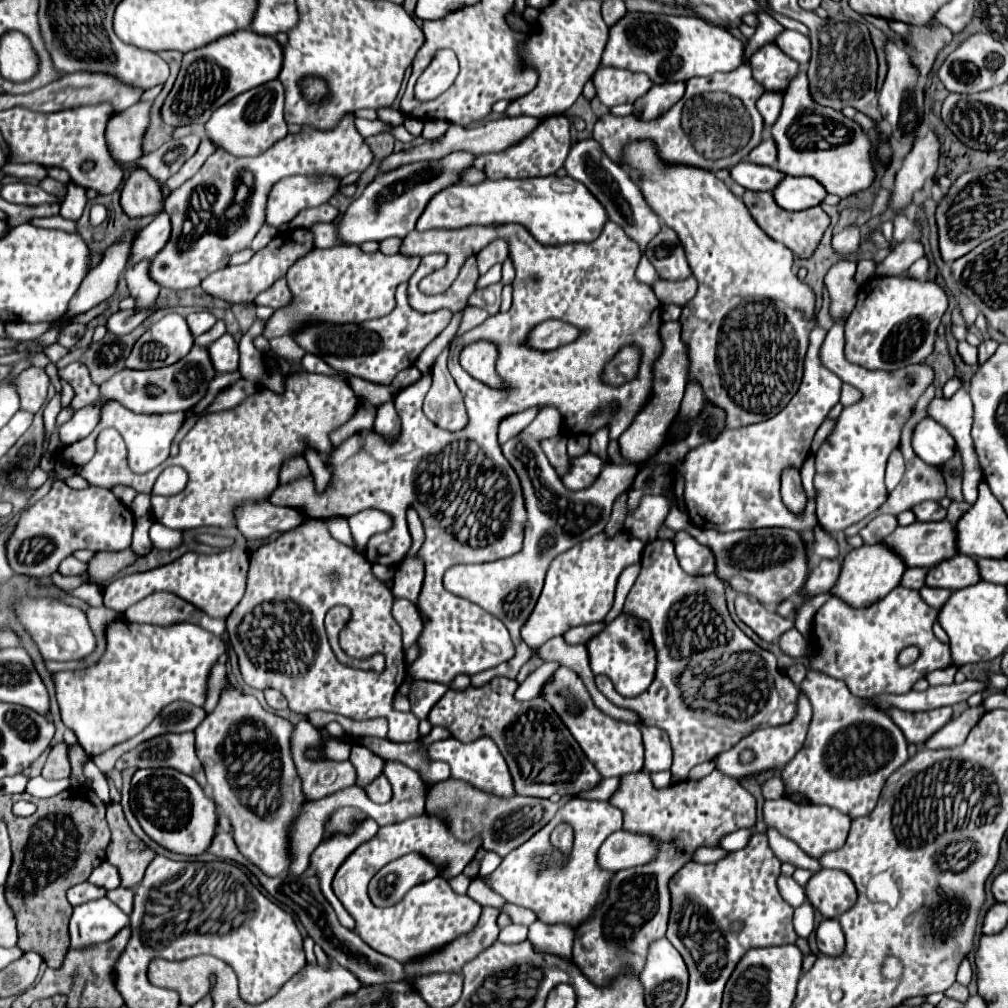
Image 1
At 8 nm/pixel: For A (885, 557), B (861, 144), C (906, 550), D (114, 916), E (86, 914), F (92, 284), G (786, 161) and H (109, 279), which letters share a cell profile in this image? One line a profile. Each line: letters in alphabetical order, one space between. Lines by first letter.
A
B G
C
D E
F H

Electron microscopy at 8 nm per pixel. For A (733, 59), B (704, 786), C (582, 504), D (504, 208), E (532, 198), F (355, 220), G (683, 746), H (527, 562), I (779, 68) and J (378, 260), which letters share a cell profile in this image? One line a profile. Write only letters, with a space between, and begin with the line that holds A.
A
B
C H
D E
F
G
I
J

